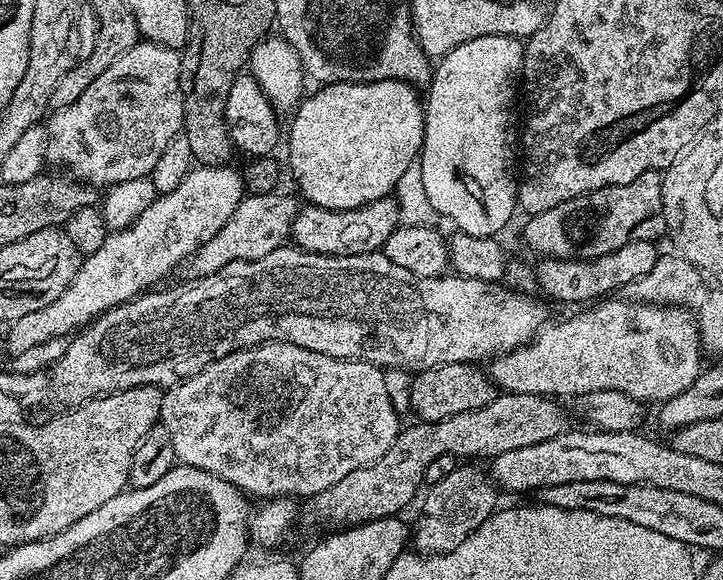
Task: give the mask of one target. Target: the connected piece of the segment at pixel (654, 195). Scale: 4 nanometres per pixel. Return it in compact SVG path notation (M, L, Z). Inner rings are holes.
M647 172L646 174L638 174L638 178L634 178L634 182L626 182L618 186L610 186L602 190L594 190L590 194L582 194L578 198L570 198L566 202L562 202L558 206L550 206L550 210L542 210L535 213L531 217L532 220L524 228L524 240L536 252L541 252L539 255L544 258L552 257L557 260L593 260L596 256L605 256L614 250L618 250L622 246L626 246L635 240L651 240L659 241L659 236L665 235L666 229L664 226L664 199L662 198L662 190L664 189L664 178L660 172Z

